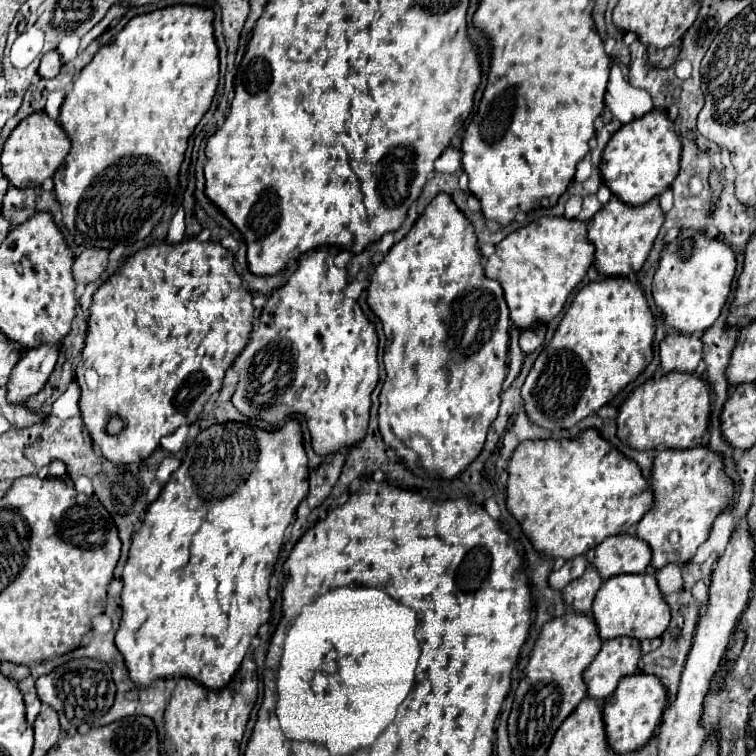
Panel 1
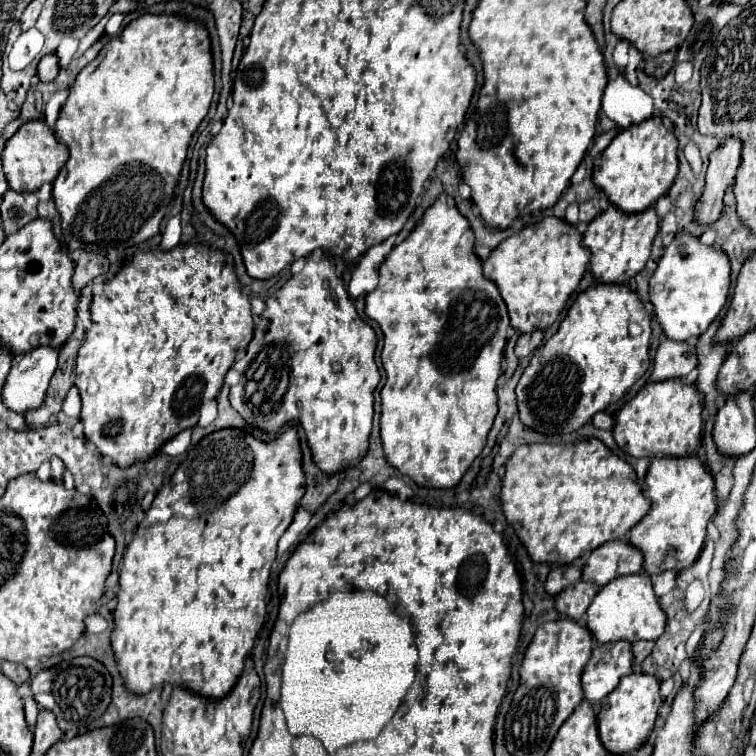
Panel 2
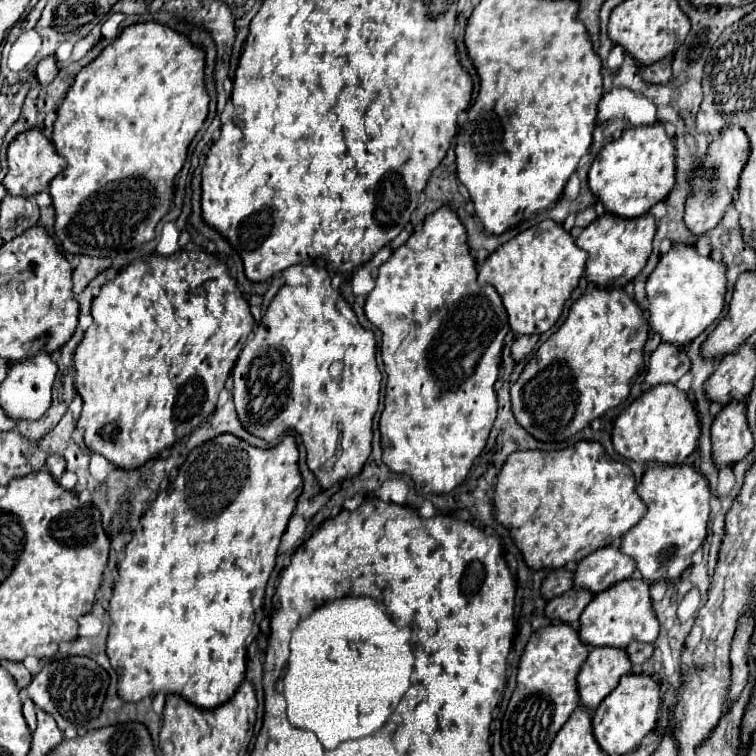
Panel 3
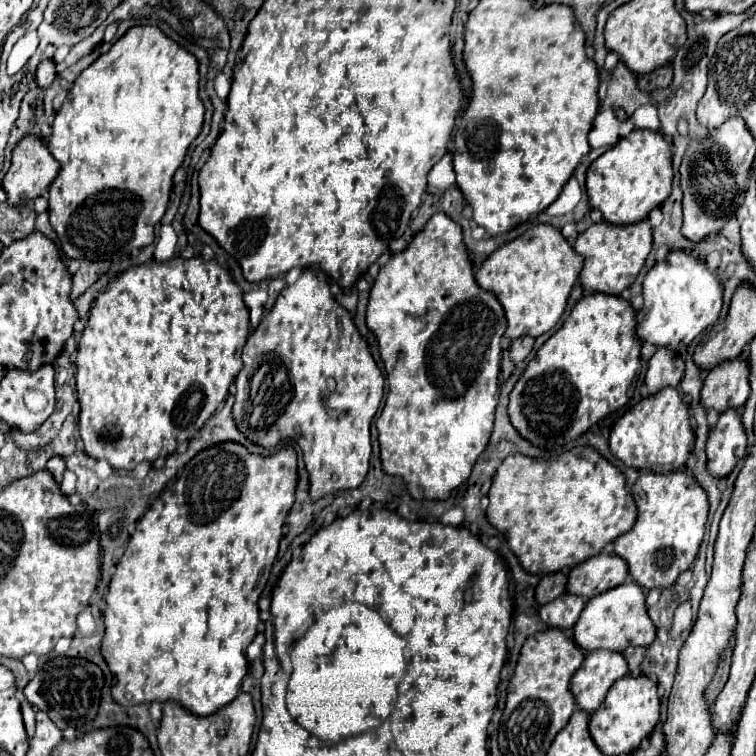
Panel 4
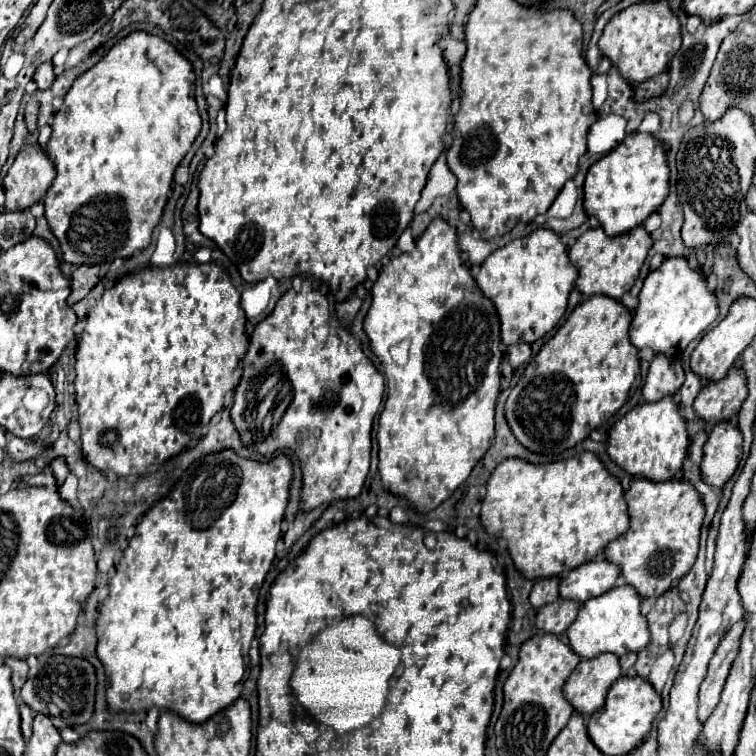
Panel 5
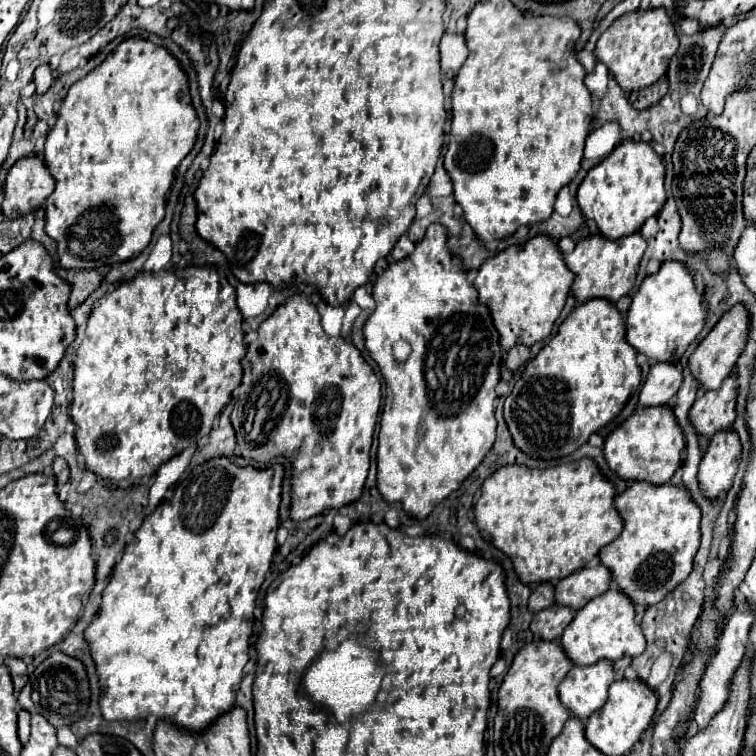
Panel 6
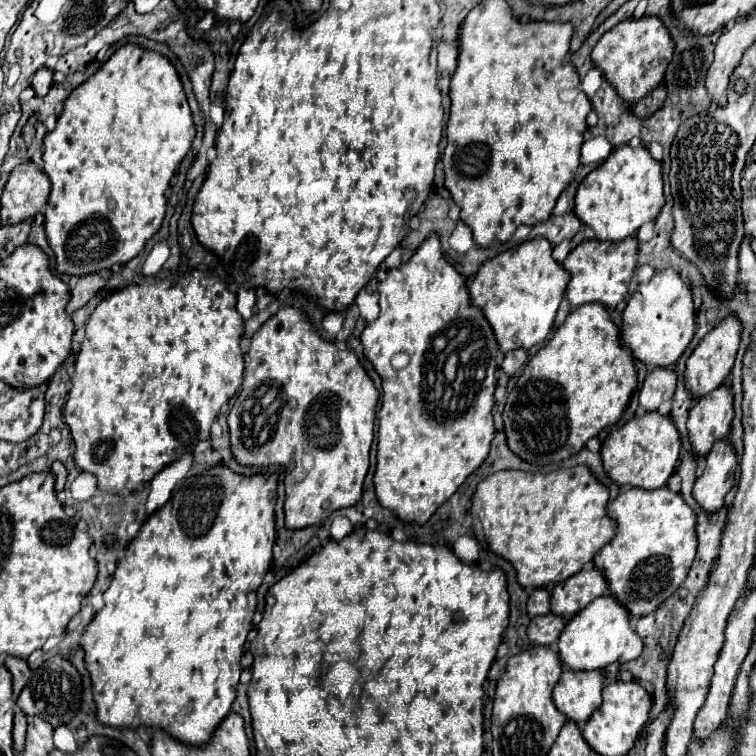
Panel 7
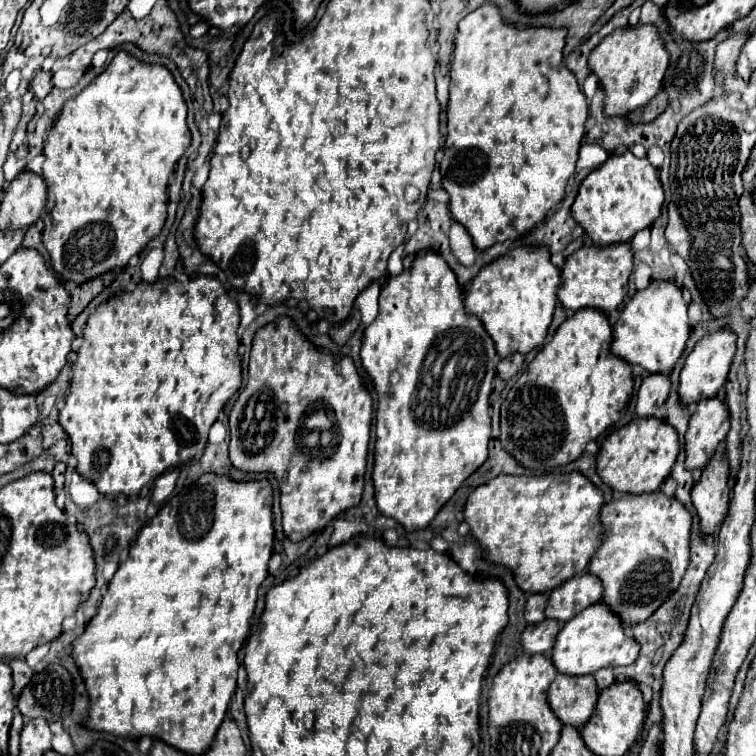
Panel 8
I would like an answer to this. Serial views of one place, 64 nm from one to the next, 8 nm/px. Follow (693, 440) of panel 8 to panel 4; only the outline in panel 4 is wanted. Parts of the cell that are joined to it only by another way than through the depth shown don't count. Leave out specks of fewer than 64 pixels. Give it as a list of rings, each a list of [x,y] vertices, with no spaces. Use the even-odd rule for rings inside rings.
[[[734,358],[710,370],[702,388],[702,406],[724,412],[728,408],[742,408],[750,396],[750,362]]]

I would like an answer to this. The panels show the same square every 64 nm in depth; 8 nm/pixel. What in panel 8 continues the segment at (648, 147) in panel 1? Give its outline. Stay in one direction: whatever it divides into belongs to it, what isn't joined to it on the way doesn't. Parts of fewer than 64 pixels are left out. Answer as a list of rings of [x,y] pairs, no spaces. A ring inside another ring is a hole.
[[[626,150],[624,154],[610,154],[602,166],[582,180],[572,204],[572,216],[594,244],[604,246],[632,240],[638,230],[650,226],[660,216],[662,204],[664,188],[658,178],[658,170],[646,156],[636,158],[630,150]]]

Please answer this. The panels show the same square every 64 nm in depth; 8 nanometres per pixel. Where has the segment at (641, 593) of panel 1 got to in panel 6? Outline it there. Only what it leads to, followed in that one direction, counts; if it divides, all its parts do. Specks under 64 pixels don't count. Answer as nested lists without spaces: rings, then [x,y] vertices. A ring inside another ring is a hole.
[[[612,586],[608,592],[592,598],[584,608],[580,608],[572,622],[566,626],[562,638],[560,638],[566,654],[570,658],[576,660],[576,664],[580,666],[588,666],[594,664],[602,658],[608,660],[618,660],[624,654],[626,656],[638,656],[644,652],[646,648],[646,638],[642,634],[642,626],[636,622],[636,606],[632,606],[628,602],[628,598],[624,598],[624,594],[620,594],[620,590],[616,590],[616,586]]]

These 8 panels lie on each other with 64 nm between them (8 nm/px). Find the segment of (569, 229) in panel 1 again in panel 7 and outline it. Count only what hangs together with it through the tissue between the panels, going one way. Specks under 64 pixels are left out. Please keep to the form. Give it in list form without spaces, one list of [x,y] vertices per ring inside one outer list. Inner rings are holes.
[[[534,238],[484,262],[476,278],[470,280],[468,290],[472,304],[484,310],[500,350],[506,354],[516,348],[530,350],[548,338],[568,282],[568,272],[552,258],[552,244],[546,238]]]

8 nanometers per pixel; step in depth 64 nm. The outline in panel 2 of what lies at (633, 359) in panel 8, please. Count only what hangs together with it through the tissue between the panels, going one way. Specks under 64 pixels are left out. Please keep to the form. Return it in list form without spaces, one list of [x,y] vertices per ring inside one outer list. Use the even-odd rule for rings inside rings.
[[[678,232],[664,250],[650,278],[650,302],[654,314],[672,340],[698,338],[720,314],[730,290],[730,258],[726,252],[706,246],[690,232]]]

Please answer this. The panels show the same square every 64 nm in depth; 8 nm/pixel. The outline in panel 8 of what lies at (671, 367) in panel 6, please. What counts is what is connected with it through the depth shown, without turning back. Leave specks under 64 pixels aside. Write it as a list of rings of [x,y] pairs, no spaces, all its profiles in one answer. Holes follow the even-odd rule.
[[[650,374],[644,378],[640,392],[638,392],[638,402],[636,402],[636,414],[642,418],[654,416],[658,406],[662,406],[670,394],[670,378],[666,374]]]

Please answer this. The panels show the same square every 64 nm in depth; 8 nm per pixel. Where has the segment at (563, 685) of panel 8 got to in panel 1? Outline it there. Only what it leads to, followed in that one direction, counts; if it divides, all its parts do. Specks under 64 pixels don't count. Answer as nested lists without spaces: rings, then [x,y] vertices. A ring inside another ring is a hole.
[[[612,638],[602,644],[602,650],[594,662],[584,670],[584,682],[588,686],[588,696],[594,700],[608,698],[622,676],[636,674],[642,660],[638,638]]]

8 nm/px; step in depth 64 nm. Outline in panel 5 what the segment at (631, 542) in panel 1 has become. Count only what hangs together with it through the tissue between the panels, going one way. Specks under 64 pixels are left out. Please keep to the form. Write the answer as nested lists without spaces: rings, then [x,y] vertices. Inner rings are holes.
[[[602,560],[586,562],[576,570],[570,570],[560,582],[560,596],[568,600],[586,602],[594,596],[600,596],[614,588],[616,580],[620,578],[620,566]]]

